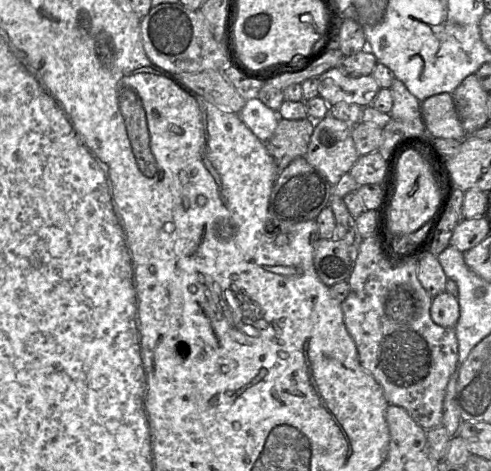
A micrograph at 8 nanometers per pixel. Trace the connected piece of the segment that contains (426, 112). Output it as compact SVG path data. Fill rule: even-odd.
M440 93L421 102L421 113L426 132L432 138L462 141L466 137L451 93Z

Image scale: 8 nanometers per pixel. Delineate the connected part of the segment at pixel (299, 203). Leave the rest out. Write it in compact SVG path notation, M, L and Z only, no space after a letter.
M305 157L295 158L287 167L278 172L269 200L269 212L276 225L293 225L316 220L319 213L329 206L332 185L311 166Z

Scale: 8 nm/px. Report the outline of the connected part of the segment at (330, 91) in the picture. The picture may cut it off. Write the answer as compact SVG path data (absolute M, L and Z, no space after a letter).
M335 67L318 78L319 96L328 104L346 102L366 107L372 104L380 90L372 75L349 76Z

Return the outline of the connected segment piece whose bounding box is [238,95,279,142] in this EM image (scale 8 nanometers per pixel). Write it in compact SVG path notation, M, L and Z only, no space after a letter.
M246 95L246 102L238 114L247 127L263 142L272 135L279 121L278 112L266 106L255 95Z

